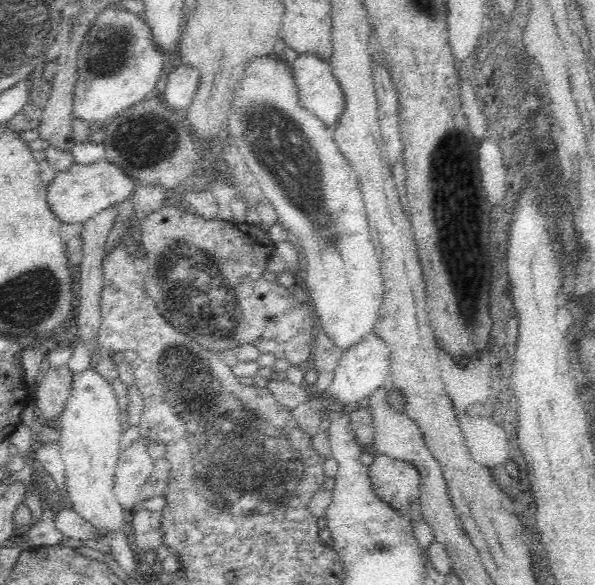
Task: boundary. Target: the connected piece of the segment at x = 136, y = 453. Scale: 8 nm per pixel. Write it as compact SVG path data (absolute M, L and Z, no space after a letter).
M138 439L132 446L120 452L115 470L114 494L127 515L140 507L137 494L152 474L154 459L146 453L148 440Z

